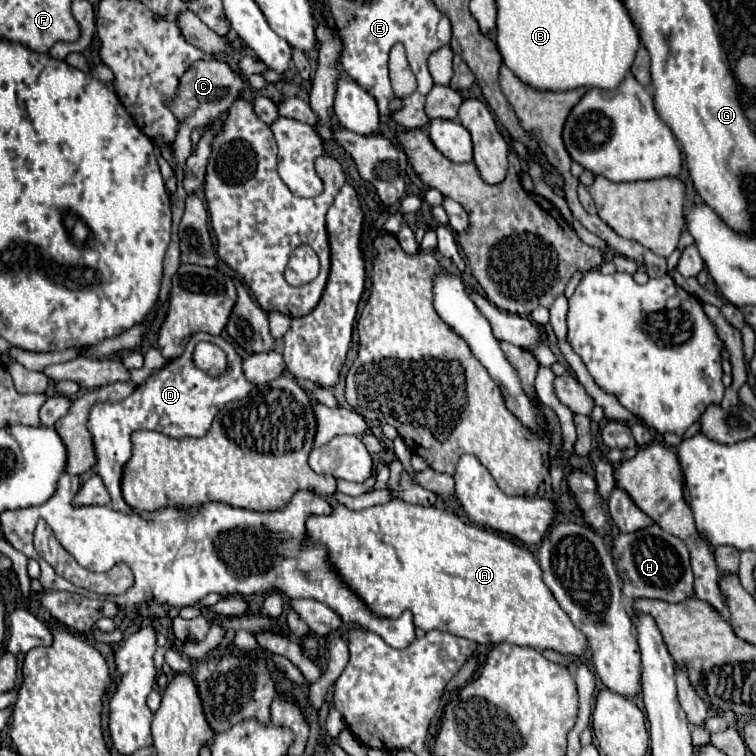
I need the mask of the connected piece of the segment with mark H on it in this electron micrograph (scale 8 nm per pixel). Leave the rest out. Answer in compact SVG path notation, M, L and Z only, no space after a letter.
M658 524L642 528L632 534L618 534L614 538L612 554L616 558L616 568L622 578L622 594L638 600L638 598L658 598L664 602L682 602L694 596L694 576L690 566L690 554L686 544L664 532Z

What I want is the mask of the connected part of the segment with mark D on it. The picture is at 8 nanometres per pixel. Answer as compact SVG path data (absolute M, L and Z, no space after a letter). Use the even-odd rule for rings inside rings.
M198 332L190 338L184 352L164 364L158 370L152 370L152 374L136 386L136 390L124 398L122 402L96 402L88 416L88 432L92 436L94 454L96 454L96 472L104 480L106 490L110 492L110 506L120 512L132 512L132 508L124 502L120 492L120 478L122 478L122 466L132 456L132 432L134 430L163 430L163 433L172 438L186 438L186 436L204 436L214 420L214 416L232 400L244 398L252 390L252 384L244 378L242 372L242 356L234 350L230 342L226 342L222 336L210 336L204 332ZM198 342L212 342L226 350L230 370L220 378L210 378L206 372L198 370L192 364L192 350Z

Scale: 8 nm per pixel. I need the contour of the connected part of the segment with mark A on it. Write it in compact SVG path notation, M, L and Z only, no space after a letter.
M398 498L358 512L348 510L342 504L334 504L332 508L330 516L308 518L308 542L320 542L330 550L330 562L342 580L376 616L398 618L404 610L410 610L414 626L424 632L444 630L478 644L508 642L572 656L582 656L588 650L588 638L572 624L550 588L544 584L538 560L530 550L518 546L516 542L502 538L492 530L466 524L444 508L408 504Z

